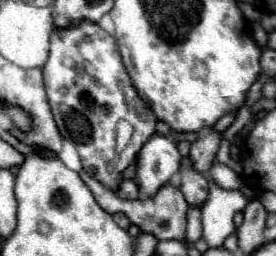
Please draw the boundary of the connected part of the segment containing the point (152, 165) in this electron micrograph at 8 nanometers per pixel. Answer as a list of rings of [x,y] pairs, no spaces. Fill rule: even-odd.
[[[152,135],[152,139],[140,149],[136,163],[136,183],[142,197],[152,197],[160,187],[168,185],[170,179],[180,171],[182,155],[168,137]]]

